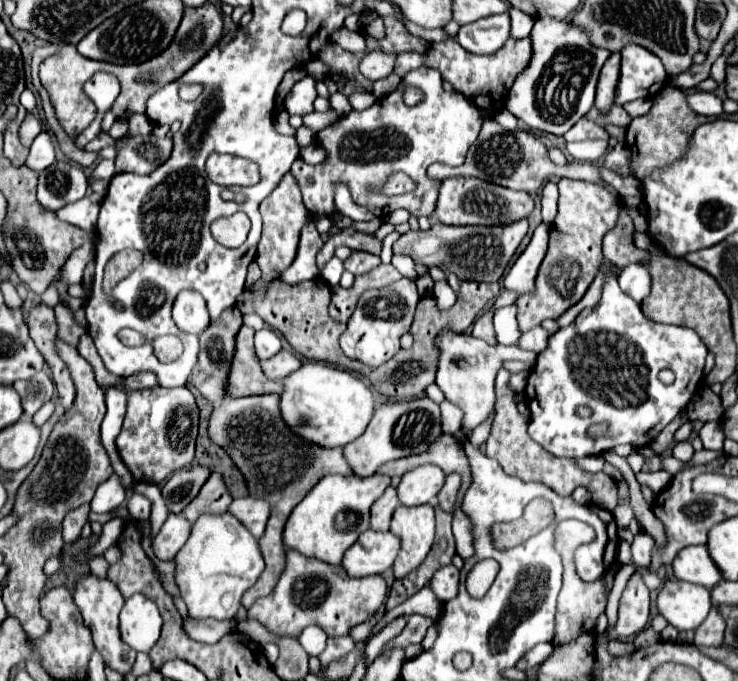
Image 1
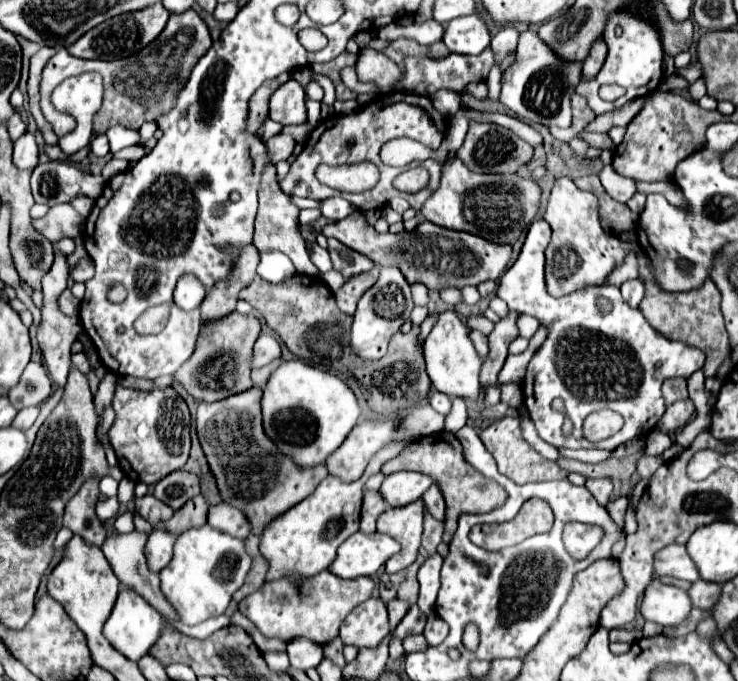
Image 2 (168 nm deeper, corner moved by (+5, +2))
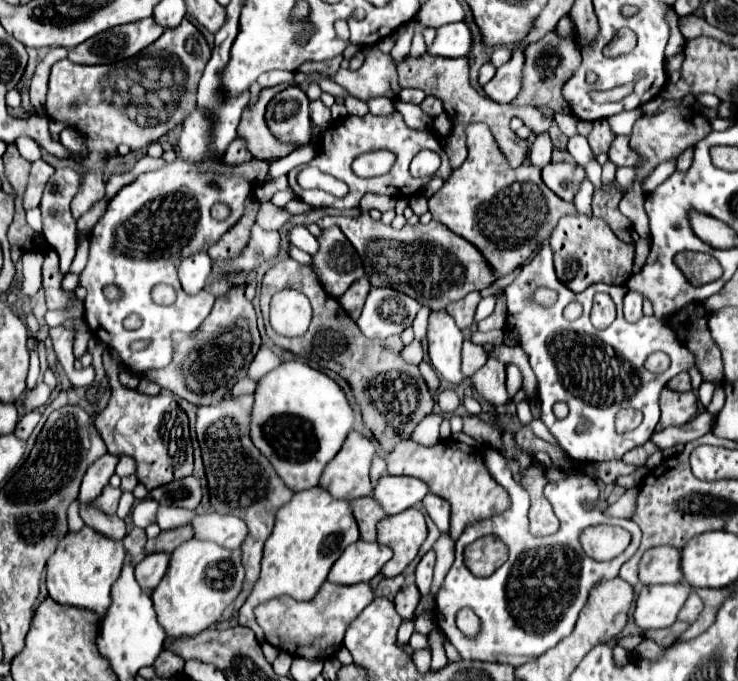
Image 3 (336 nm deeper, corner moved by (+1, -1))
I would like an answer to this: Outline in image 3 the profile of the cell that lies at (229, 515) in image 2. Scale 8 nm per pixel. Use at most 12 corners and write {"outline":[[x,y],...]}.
{"outline":[[195,516],[195,538],[239,548],[249,534],[241,518]]}

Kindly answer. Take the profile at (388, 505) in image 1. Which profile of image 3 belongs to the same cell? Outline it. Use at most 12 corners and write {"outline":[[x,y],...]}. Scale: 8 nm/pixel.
{"outline":[[373,496],[351,500],[361,538],[377,540],[375,526],[387,516]]}

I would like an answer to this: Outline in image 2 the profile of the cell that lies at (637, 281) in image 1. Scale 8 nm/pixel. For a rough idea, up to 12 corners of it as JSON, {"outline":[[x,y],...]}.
{"outline":[[639,279],[625,281],[621,295],[625,303],[637,307],[645,287]]}

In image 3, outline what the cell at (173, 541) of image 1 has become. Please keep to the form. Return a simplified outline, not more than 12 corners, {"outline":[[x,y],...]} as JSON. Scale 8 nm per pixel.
{"outline":[[167,552],[147,554],[135,568],[139,586],[147,592],[167,570]]}

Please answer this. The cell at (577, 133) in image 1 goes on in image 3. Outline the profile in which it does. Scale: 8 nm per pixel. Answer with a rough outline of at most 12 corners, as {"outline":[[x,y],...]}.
{"outline":[[617,136],[607,154],[615,166],[635,166],[627,136]]}

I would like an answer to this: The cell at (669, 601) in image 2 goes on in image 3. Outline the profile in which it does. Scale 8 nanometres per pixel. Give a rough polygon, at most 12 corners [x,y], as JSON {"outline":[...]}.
{"outline":[[687,584],[643,586],[635,624],[643,630],[673,626]]}

